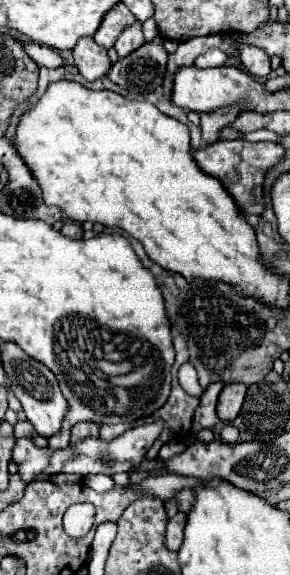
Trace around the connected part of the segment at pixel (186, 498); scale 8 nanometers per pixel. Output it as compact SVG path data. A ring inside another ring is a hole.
M185 489L185 491L177 493L177 497L175 497L175 499L179 501L179 509L181 509L183 513L189 513L189 511L191 511L191 507L193 507L193 501L195 501L195 493L193 493L193 491L189 491L189 489Z

